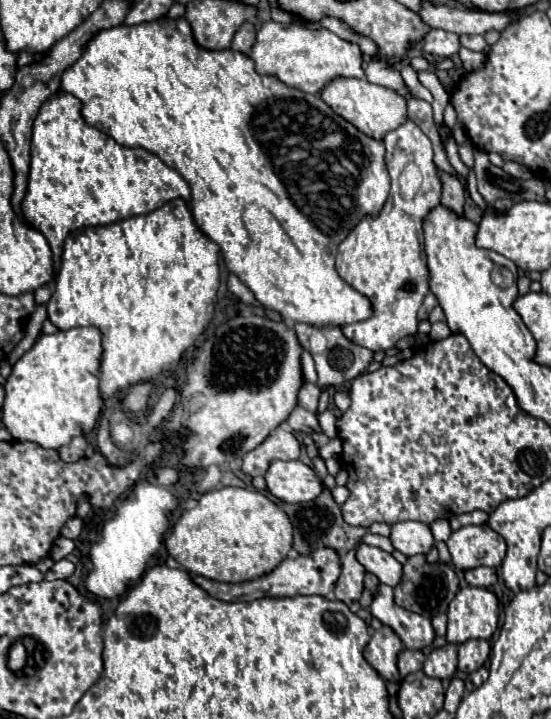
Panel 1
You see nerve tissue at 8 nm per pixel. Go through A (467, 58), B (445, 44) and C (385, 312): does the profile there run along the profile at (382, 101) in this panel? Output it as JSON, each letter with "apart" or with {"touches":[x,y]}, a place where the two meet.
{"A":"apart","B":"apart","C":{"touches":[393,129]}}

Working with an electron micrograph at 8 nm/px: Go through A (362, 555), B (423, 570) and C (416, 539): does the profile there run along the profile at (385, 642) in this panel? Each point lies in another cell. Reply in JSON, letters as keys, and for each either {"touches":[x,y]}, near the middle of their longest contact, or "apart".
{"A":"apart","B":"apart","C":"apart"}

